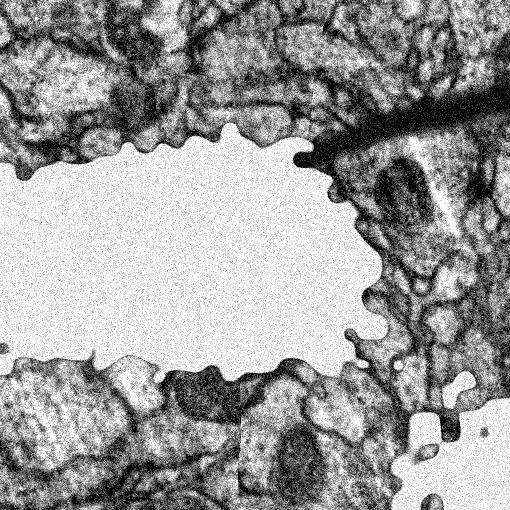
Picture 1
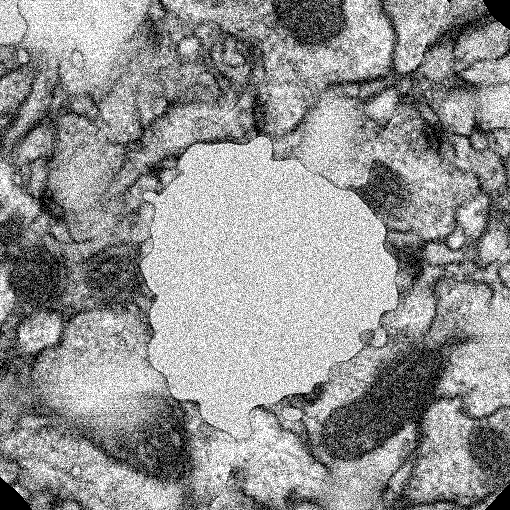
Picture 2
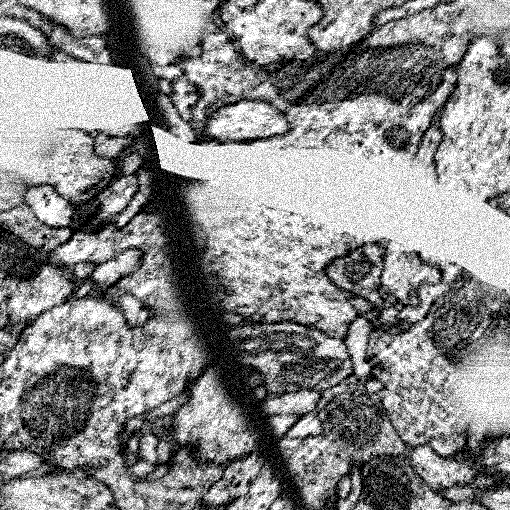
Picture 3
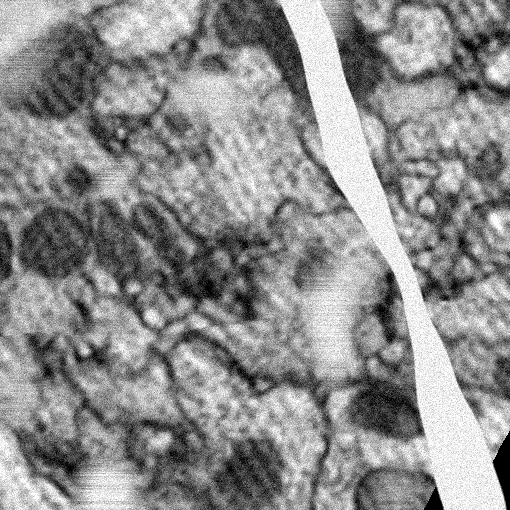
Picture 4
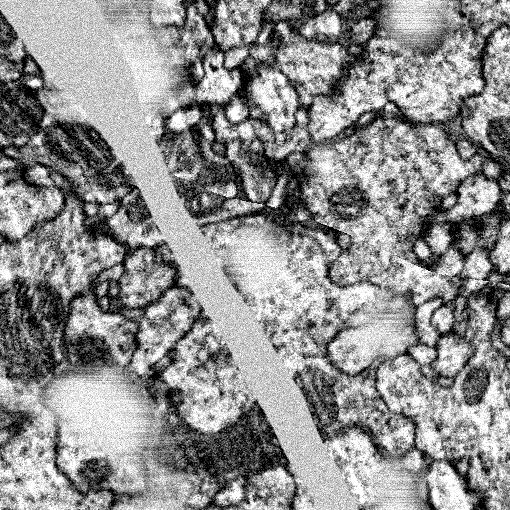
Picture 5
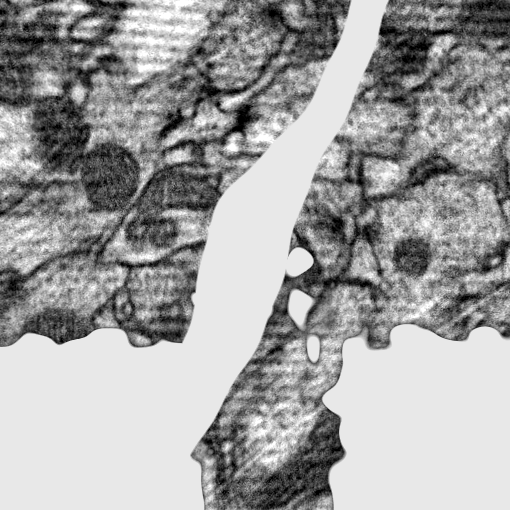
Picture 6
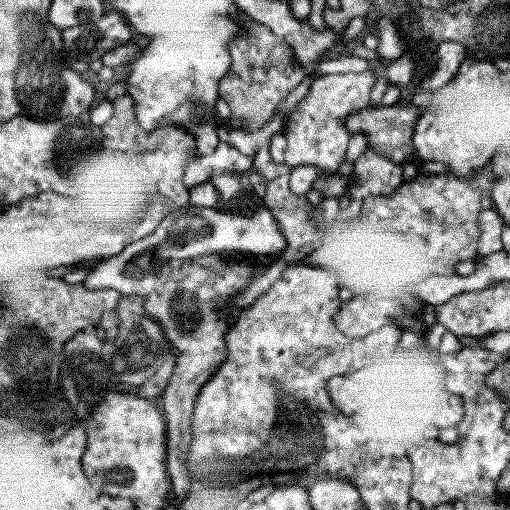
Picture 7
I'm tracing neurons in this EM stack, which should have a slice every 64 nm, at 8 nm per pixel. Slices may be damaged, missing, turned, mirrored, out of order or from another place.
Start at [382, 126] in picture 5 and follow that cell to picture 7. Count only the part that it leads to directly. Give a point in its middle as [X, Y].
[427, 226]

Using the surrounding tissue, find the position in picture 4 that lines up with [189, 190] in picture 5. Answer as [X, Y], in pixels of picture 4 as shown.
[126, 223]

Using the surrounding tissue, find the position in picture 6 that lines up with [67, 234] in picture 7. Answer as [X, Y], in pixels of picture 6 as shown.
[76, 221]

